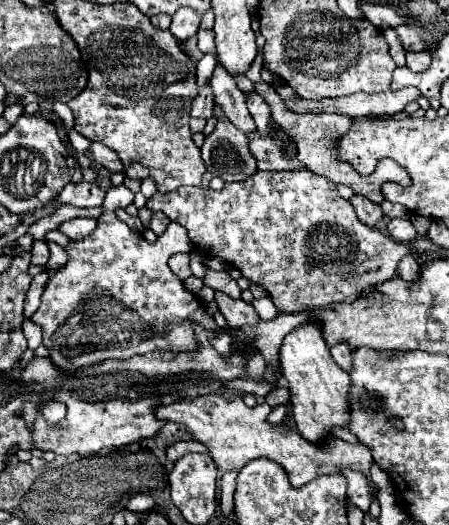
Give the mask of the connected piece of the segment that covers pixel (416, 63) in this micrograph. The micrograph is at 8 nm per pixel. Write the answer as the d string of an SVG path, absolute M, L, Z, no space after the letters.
M428 51L422 53L406 53L406 67L412 71L426 71L432 63L432 55Z

